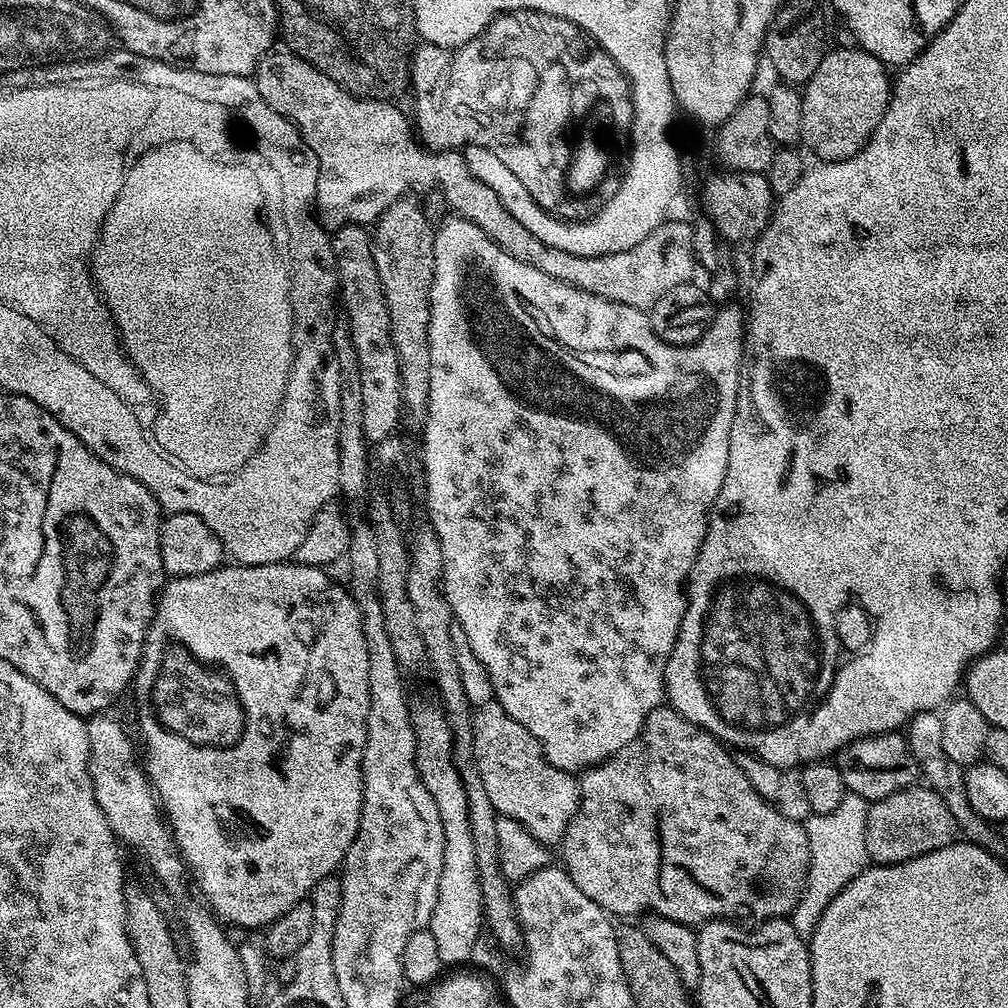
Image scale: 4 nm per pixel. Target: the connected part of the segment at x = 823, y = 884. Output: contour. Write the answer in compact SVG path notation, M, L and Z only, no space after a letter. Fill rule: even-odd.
M848 792L830 814L812 814L809 815L809 820L803 821L806 838L812 847L812 857L804 896L790 917L799 936L811 937L826 906L830 906L832 899L869 867L870 861L866 850L866 818L869 803L866 798Z

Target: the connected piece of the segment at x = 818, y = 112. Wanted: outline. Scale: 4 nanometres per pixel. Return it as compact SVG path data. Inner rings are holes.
M859 46L852 48L836 48L824 53L821 64L812 77L803 85L802 95L802 132L803 143L808 143L810 151L820 162L829 160L845 160L854 158L868 144L868 139L874 134L878 122L888 112L888 100L892 97L893 81L888 80L889 69L874 54L864 51Z

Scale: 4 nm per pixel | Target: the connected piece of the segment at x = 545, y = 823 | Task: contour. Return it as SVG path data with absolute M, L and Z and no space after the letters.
M500 704L479 705L472 718L472 729L478 774L482 774L482 786L486 786L496 815L518 822L540 844L559 845L570 818L574 818L580 805L577 777L550 763L538 738L534 738L526 726L514 722Z

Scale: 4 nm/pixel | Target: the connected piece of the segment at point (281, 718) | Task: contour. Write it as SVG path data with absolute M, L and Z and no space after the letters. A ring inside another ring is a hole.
M232 562L227 566L210 570L201 576L177 576L169 579L163 585L158 603L154 608L154 620L155 623L160 625L160 632L164 635L164 641L162 641L158 660L155 662L153 681L150 682L149 689L139 693L136 699L138 699L138 712L143 729L156 732L156 742L160 742L164 748L142 748L143 759L148 759L146 775L159 803L162 805L166 823L172 830L172 839L176 841L176 846L180 849L180 854L183 856L185 865L190 869L194 880L194 875L196 875L196 880L200 883L201 894L208 899L208 902L206 901L207 907L225 925L237 924L240 928L260 930L274 923L278 917L290 910L290 906L294 906L299 900L305 899L311 893L312 888L318 886L318 882L322 882L322 878L333 875L343 865L346 850L350 850L350 842L354 842L354 834L358 830L358 822L362 814L362 790L364 789L360 767L362 766L362 750L366 746L366 714L370 706L370 662L366 654L366 638L362 634L364 618L360 614L360 608L356 605L356 600L351 591L345 585L343 588L342 585L335 584L326 573L327 571L324 568L302 566L295 562L277 562L274 564L238 564Z

